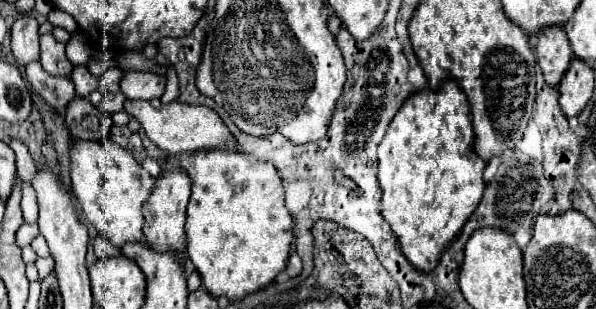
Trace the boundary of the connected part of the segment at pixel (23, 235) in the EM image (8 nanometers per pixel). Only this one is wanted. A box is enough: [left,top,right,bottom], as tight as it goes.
[16,223,39,249]

